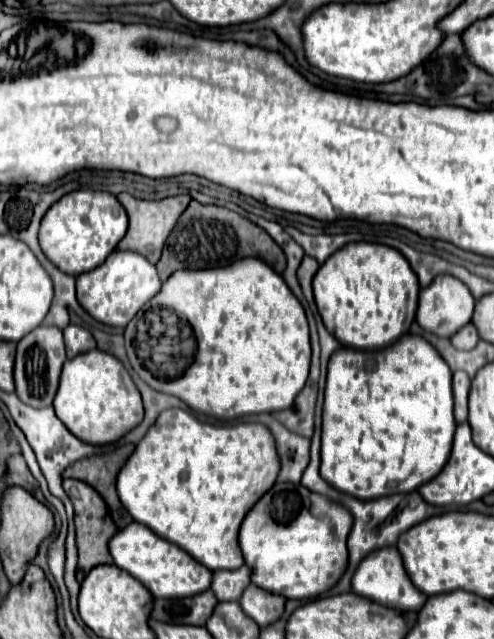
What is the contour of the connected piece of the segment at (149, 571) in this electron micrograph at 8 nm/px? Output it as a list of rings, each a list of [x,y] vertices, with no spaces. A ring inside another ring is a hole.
[[[130,523],[120,529],[112,541],[108,543],[114,565],[128,571],[134,579],[138,579],[144,587],[150,589],[154,597],[190,597],[210,587],[212,571],[194,561],[184,549],[174,543],[158,537],[154,531],[144,527],[142,523]]]

